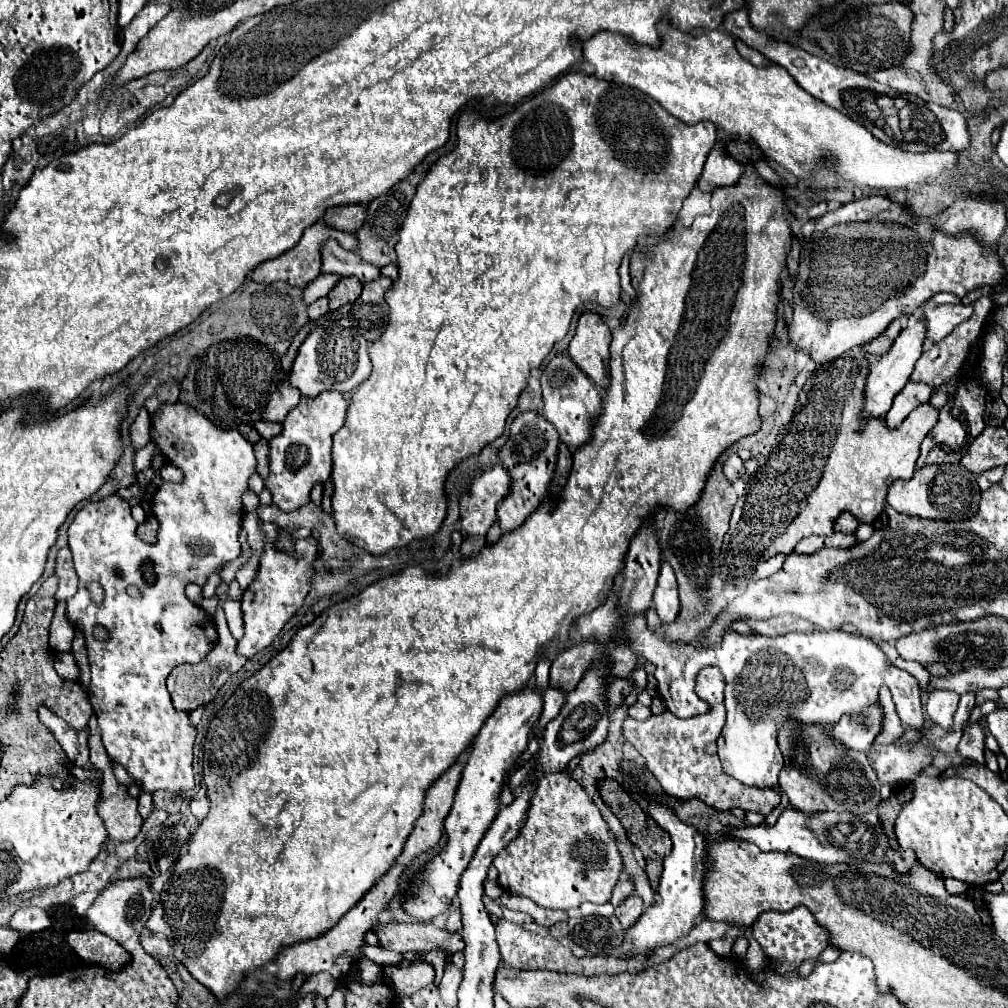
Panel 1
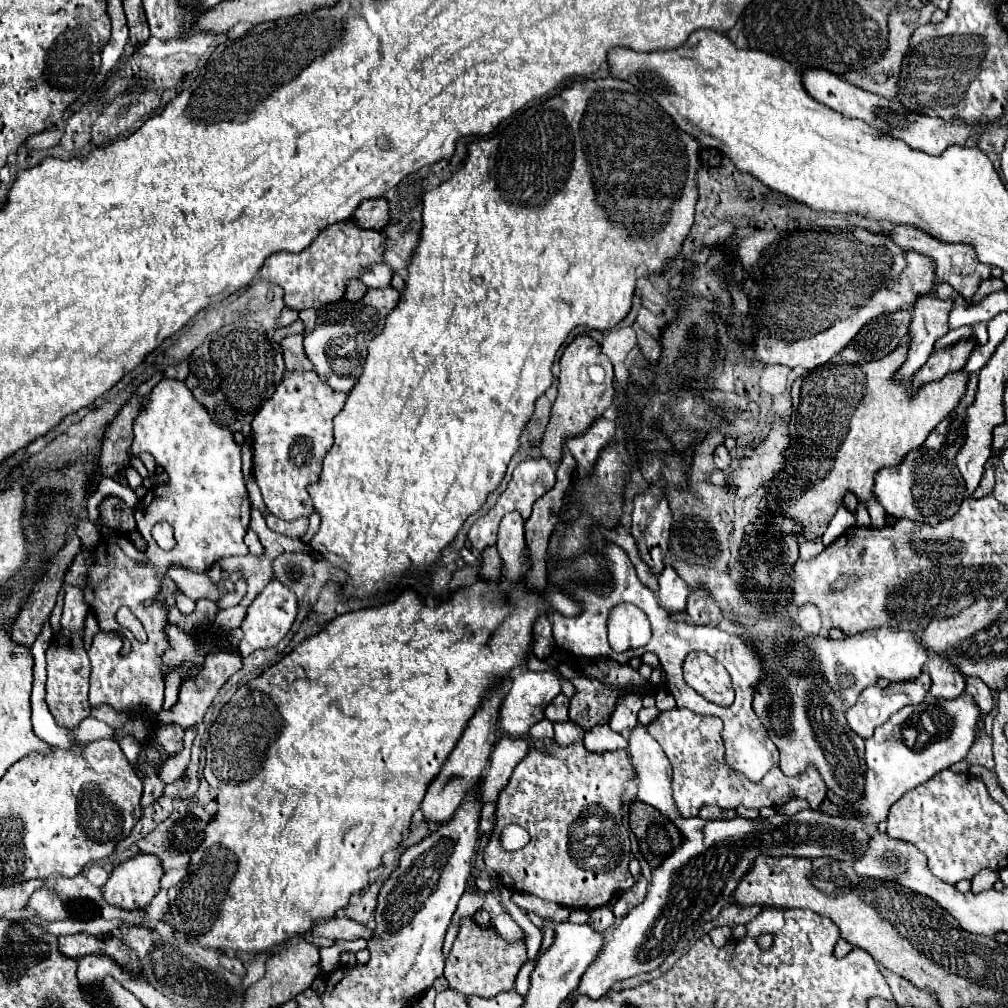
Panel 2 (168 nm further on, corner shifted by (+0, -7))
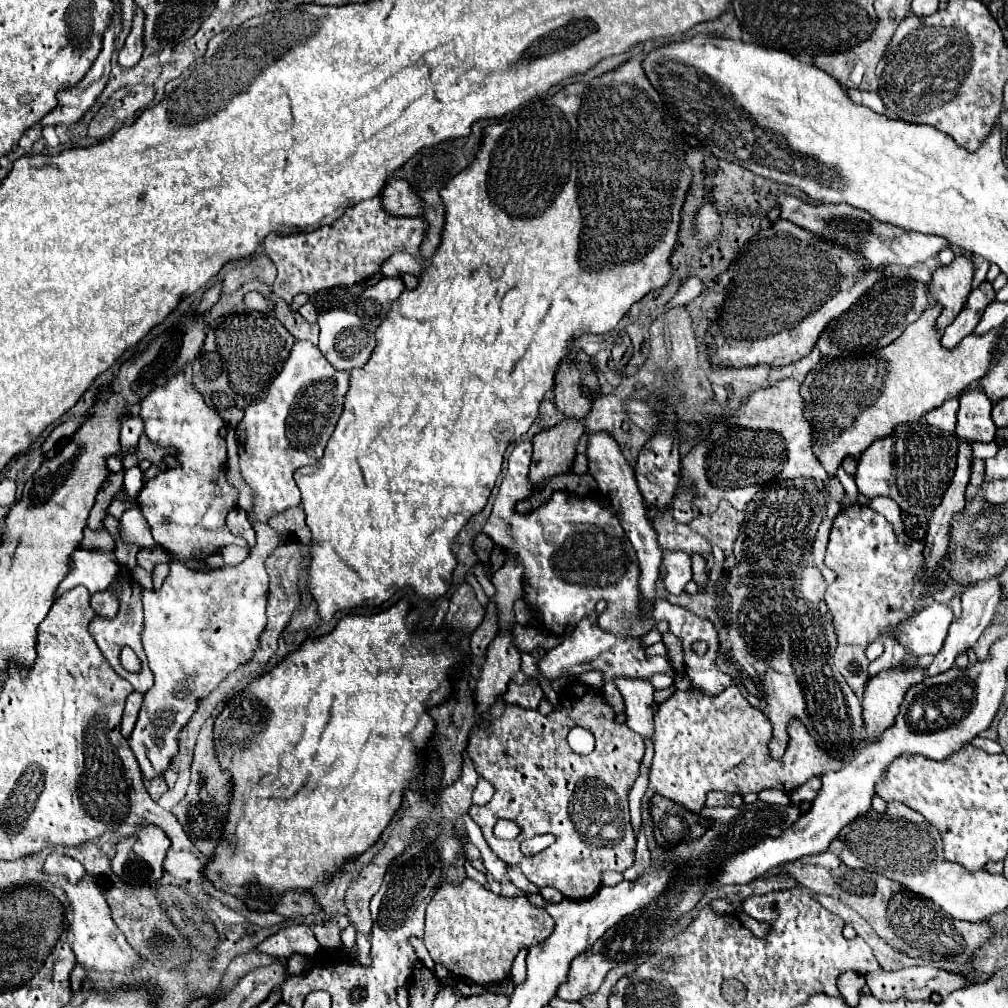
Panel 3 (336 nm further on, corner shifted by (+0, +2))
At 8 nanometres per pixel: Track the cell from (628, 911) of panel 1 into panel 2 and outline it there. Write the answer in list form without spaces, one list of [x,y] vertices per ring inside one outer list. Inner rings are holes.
[[[640,876],[638,882],[636,882],[630,890],[626,890],[626,892],[614,902],[614,906],[612,906],[614,916],[616,916],[616,918],[624,918],[636,904],[640,904],[640,900],[644,900],[646,888],[648,888],[648,880],[646,880],[644,876]]]

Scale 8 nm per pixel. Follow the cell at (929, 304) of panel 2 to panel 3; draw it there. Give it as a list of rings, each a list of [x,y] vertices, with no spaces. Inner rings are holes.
[[[956,257],[950,267],[940,267],[928,283],[932,303],[940,303],[942,311],[936,319],[936,329],[944,331],[960,313],[972,287],[974,265],[966,257]]]

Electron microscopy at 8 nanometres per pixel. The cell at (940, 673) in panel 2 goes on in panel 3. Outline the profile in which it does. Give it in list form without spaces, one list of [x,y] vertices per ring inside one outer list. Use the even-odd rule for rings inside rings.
[[[984,579],[984,581],[976,581],[976,583],[968,585],[968,589],[962,593],[962,615],[954,617],[954,621],[948,629],[948,637],[946,637],[940,653],[934,657],[932,665],[926,669],[926,675],[932,677],[932,675],[940,675],[940,673],[952,669],[956,657],[968,653],[976,645],[982,631],[994,619],[994,613],[996,613],[998,605],[1000,605],[1000,585],[998,585],[996,579]]]

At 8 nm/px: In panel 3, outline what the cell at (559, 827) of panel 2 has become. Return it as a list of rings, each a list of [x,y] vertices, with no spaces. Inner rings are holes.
[[[572,683],[560,697],[560,709],[550,715],[540,715],[536,709],[522,709],[516,705],[506,705],[506,711],[500,719],[490,717],[480,723],[476,733],[472,733],[468,743],[468,755],[472,757],[478,775],[488,779],[496,787],[496,795],[490,803],[478,807],[470,807],[470,817],[480,825],[484,839],[490,849],[508,865],[518,865],[528,881],[542,887],[558,889],[566,899],[590,899],[602,885],[602,875],[606,871],[624,873],[634,863],[634,847],[636,837],[630,827],[630,811],[628,811],[628,791],[632,789],[640,761],[644,755],[644,739],[636,735],[626,725],[618,725],[614,721],[614,713],[602,701],[602,695],[588,685]],[[572,727],[584,727],[596,737],[596,751],[590,755],[578,755],[568,745],[568,731]],[[498,819],[514,819],[522,825],[522,833],[514,841],[496,839],[492,829]],[[536,835],[554,835],[556,841],[536,853],[524,855],[520,851],[520,843],[524,839],[532,839]]]

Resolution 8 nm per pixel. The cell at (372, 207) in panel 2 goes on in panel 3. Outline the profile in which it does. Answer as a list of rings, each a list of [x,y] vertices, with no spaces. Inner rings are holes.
[[[390,179],[380,199],[384,211],[392,217],[418,217],[422,213],[422,201],[402,179]]]

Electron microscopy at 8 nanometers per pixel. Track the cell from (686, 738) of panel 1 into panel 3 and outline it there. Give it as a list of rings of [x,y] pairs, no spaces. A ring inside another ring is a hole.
[[[736,685],[728,687],[724,693],[710,697],[700,691],[676,691],[670,699],[666,699],[656,715],[654,715],[654,763],[650,771],[650,785],[658,795],[664,795],[672,799],[674,803],[680,803],[688,807],[688,811],[700,811],[704,807],[706,795],[710,791],[724,791],[724,793],[760,793],[762,789],[778,789],[784,793],[794,791],[802,783],[806,783],[812,777],[822,777],[828,771],[838,771],[842,767],[840,761],[828,757],[816,741],[810,737],[806,727],[800,721],[792,721],[788,725],[790,745],[786,755],[776,761],[768,755],[768,743],[772,741],[772,725],[766,721],[766,715],[760,713],[760,709],[752,707],[736,689]]]

